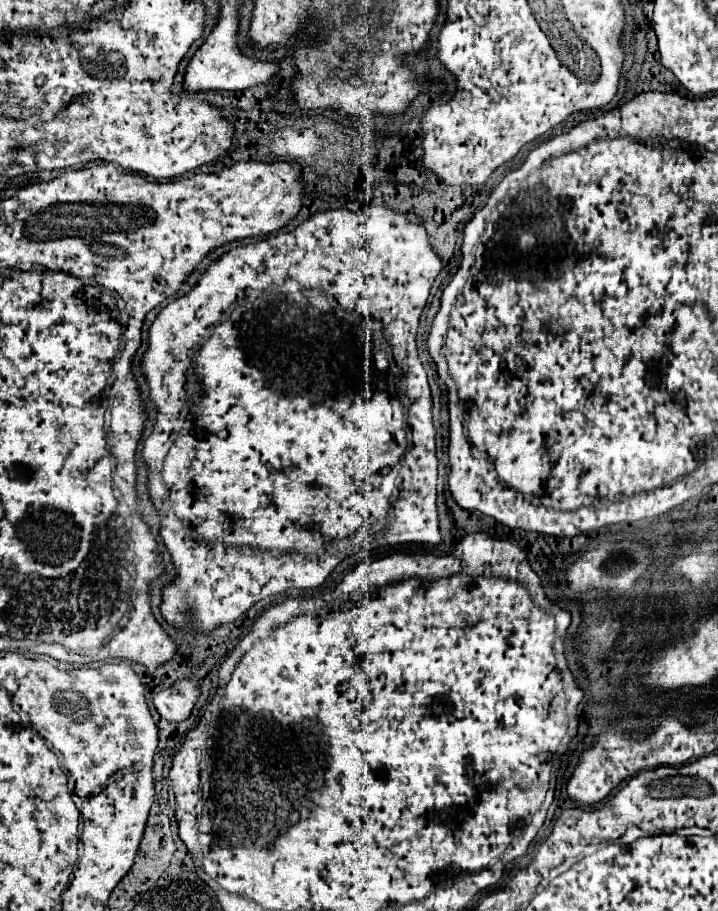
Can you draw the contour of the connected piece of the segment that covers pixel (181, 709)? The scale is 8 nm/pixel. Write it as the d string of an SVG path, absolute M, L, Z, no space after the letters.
M179 679L169 689L155 695L153 703L159 715L167 721L185 721L199 699L197 679Z

